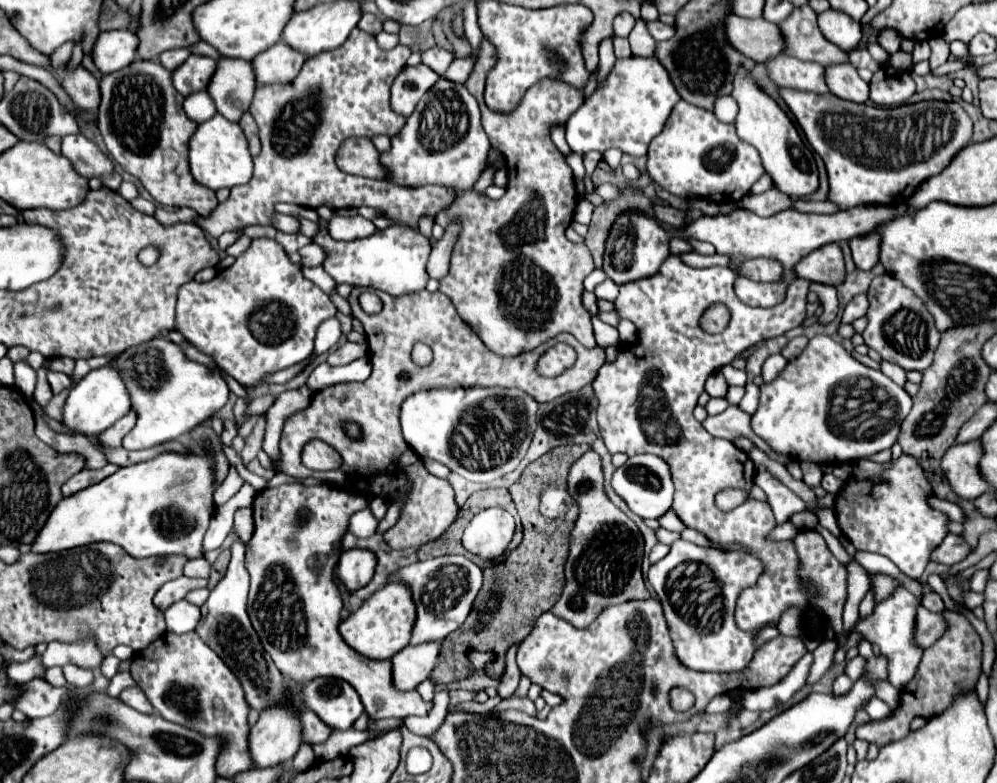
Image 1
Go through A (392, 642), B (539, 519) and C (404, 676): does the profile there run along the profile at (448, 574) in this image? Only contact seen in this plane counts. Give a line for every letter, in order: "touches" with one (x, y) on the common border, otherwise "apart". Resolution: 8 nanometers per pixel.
A: touches (414, 603)
B: touches (469, 611)
C: touches (424, 642)

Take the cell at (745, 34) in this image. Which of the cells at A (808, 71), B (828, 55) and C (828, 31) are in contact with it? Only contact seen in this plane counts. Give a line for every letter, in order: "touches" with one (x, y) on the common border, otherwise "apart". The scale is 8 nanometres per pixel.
A: touches (774, 56)
B: touches (782, 36)
C: apart

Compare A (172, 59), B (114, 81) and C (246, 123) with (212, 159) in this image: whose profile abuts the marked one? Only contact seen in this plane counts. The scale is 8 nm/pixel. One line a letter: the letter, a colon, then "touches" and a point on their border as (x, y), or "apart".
A: apart
B: touches (189, 167)
C: touches (245, 138)

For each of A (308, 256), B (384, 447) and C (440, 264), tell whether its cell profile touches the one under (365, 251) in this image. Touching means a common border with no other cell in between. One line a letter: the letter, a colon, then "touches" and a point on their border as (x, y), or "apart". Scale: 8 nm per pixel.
A: touches (322, 249)
B: touches (388, 293)
C: touches (426, 263)

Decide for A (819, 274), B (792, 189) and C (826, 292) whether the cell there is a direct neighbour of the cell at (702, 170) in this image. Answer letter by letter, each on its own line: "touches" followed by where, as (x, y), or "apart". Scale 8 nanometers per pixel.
A: apart
B: touches (750, 145)
C: apart

